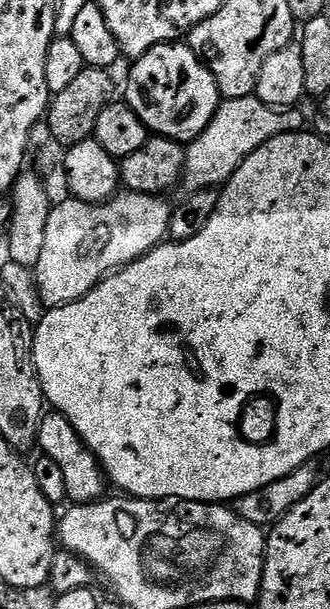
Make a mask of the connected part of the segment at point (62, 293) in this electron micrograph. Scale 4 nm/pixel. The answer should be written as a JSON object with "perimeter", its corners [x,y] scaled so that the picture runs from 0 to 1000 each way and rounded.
{"perimeter":[[[394,314],[318,330],[309,337],[276,337],[264,330],[224,327],[200,328],[182,337],[176,332],[158,342],[148,366],[136,373],[136,406],[124,412],[124,425],[112,425],[100,438],[118,488],[142,504],[206,501],[215,494],[245,491],[333,448],[467,409],[509,388],[506,369],[518,365],[524,342],[521,332],[494,330],[506,327],[491,322]]]}

